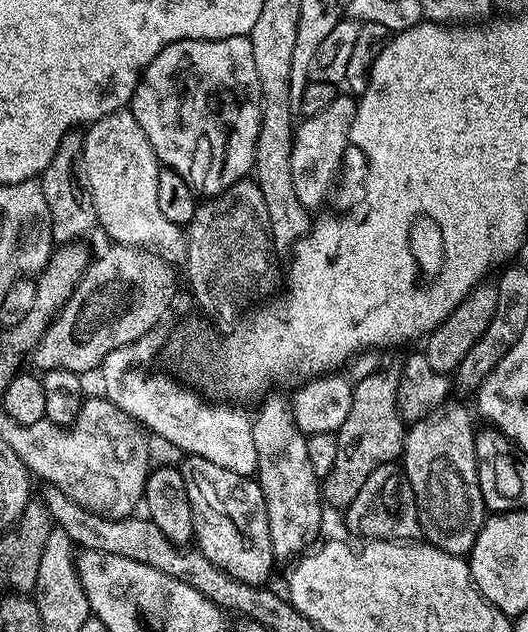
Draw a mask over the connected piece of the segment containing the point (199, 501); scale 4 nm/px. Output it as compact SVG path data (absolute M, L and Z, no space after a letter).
M187 456L185 460L180 468L184 487L188 487L188 503L192 507L194 524L193 540L198 552L232 575L232 579L265 586L276 558L270 549L266 504L257 480L253 476L245 477L236 471L228 471L228 467L216 467L216 463L208 463L208 459Z

